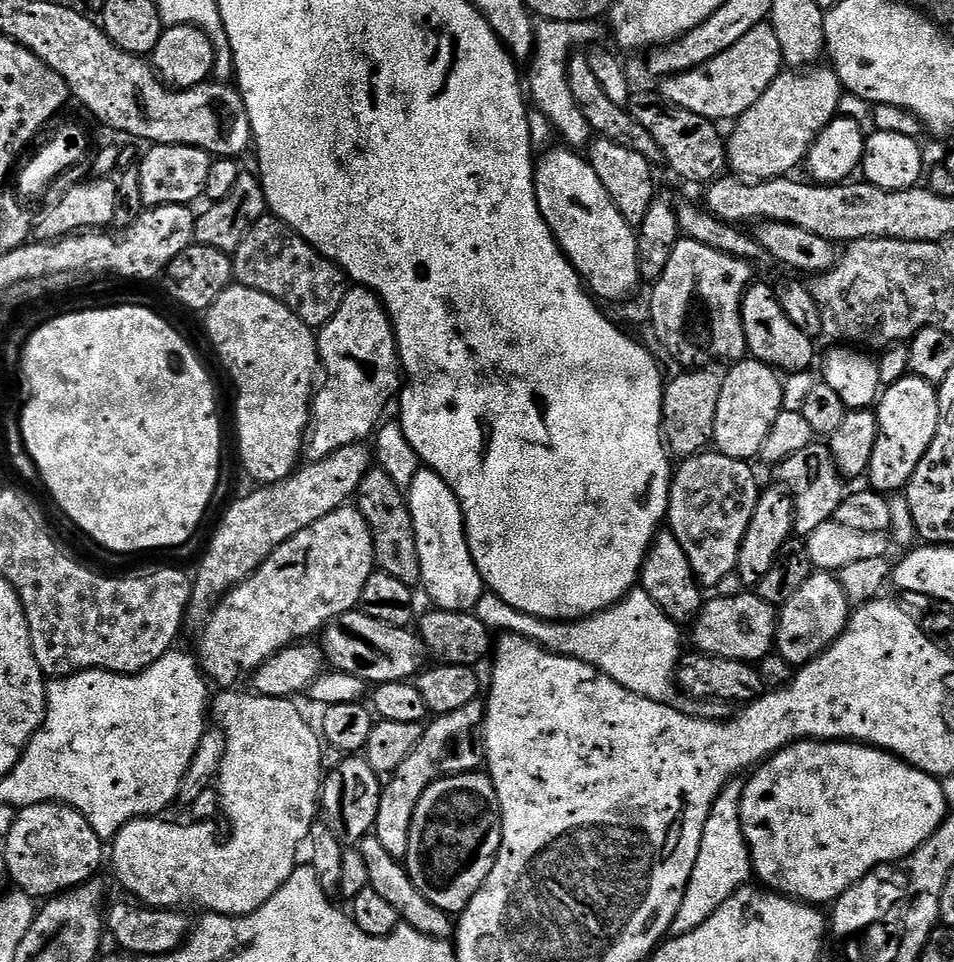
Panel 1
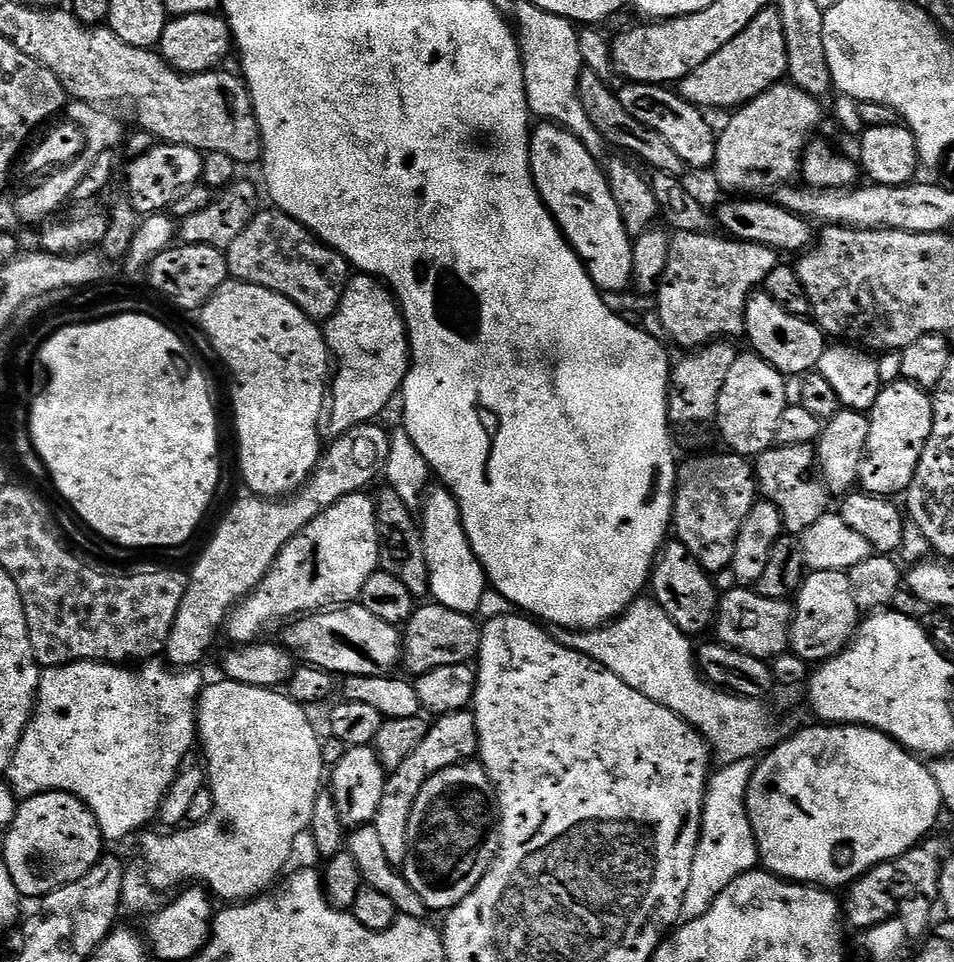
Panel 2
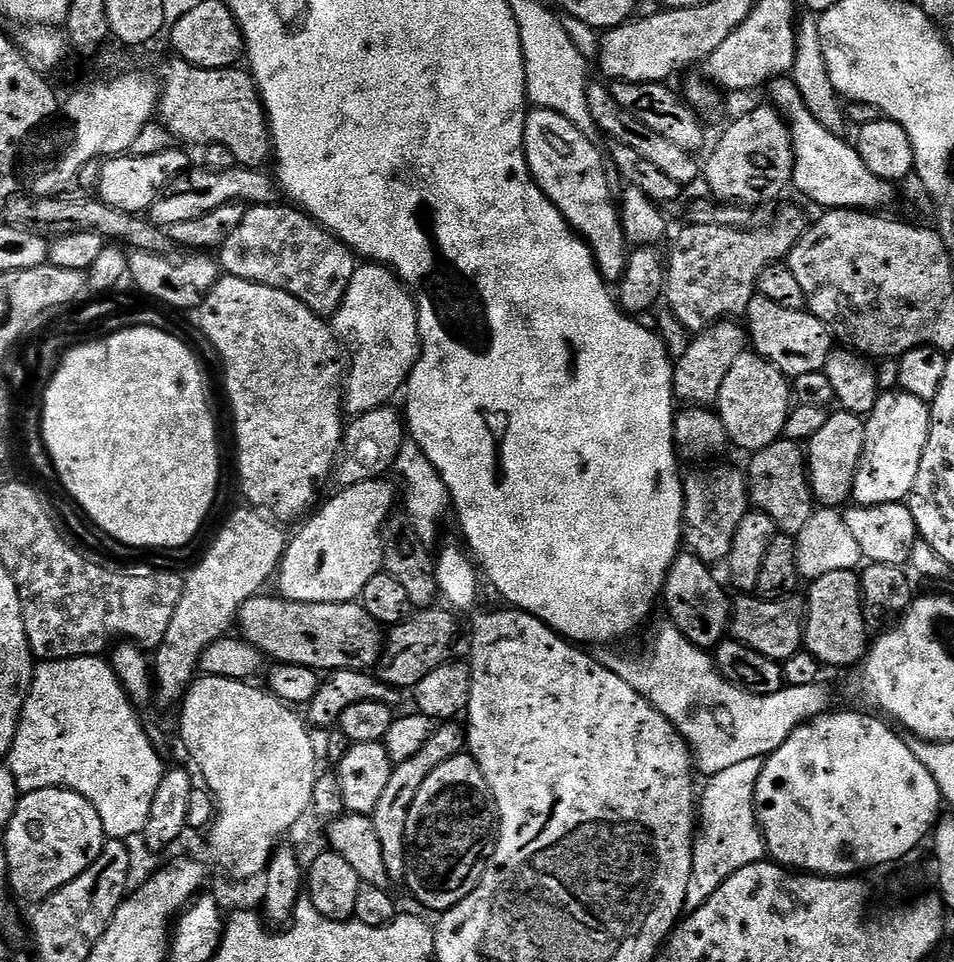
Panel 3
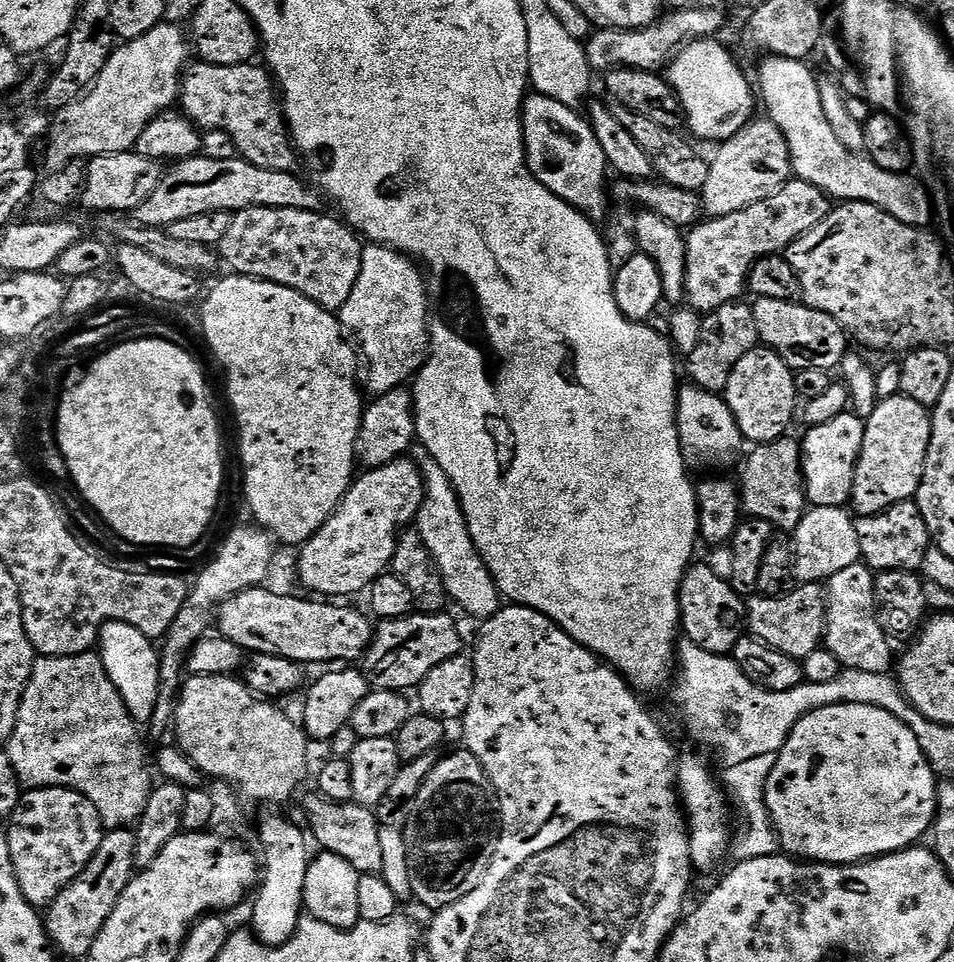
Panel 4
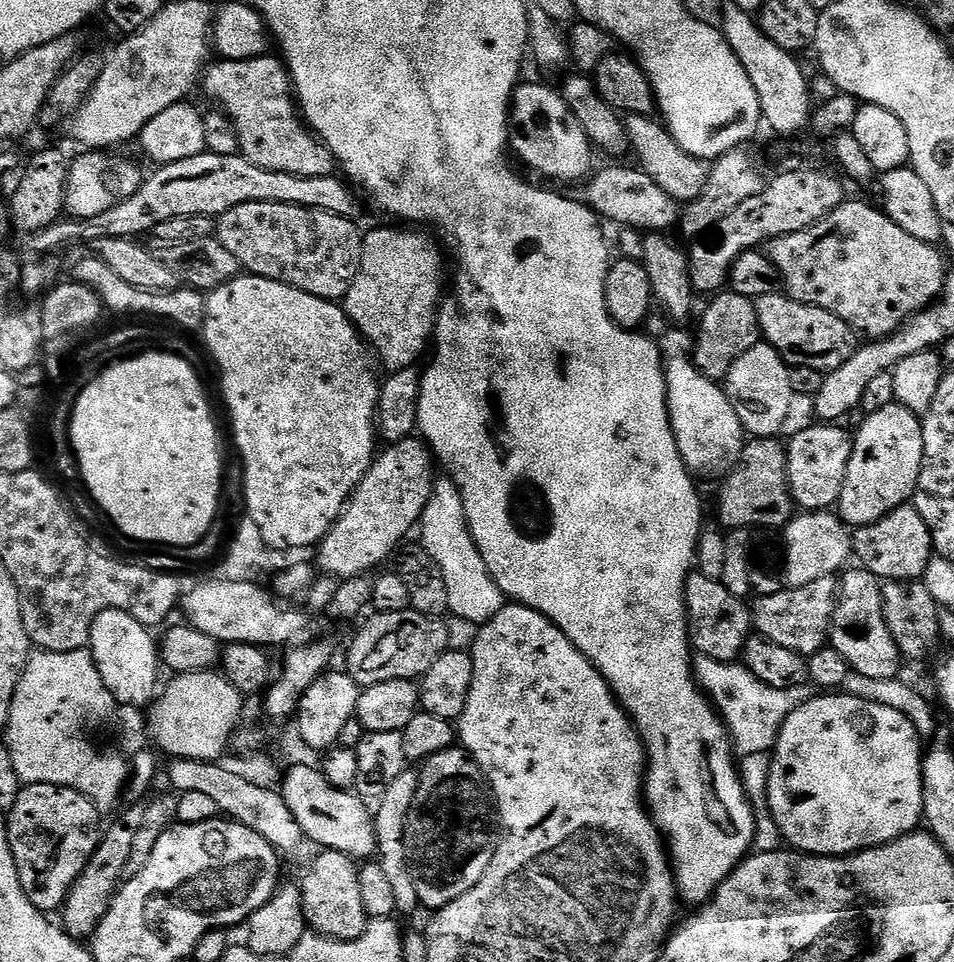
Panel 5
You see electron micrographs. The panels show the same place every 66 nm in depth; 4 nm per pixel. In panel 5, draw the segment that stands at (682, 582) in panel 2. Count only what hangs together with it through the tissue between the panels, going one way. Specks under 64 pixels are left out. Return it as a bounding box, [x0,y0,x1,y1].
[684,574,754,662]

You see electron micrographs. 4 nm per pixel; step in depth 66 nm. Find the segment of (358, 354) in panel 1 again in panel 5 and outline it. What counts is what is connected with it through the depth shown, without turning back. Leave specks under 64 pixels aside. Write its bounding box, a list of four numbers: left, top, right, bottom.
[342,227,446,372]

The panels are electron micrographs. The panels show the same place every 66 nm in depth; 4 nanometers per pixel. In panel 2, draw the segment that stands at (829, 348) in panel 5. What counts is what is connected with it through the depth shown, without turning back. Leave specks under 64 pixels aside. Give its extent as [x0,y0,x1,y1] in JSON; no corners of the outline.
[744,290,826,378]

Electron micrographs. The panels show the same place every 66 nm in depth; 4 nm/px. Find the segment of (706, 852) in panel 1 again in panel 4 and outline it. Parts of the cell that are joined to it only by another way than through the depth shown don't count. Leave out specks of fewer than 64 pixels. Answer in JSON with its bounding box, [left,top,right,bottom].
[722,754,780,862]

